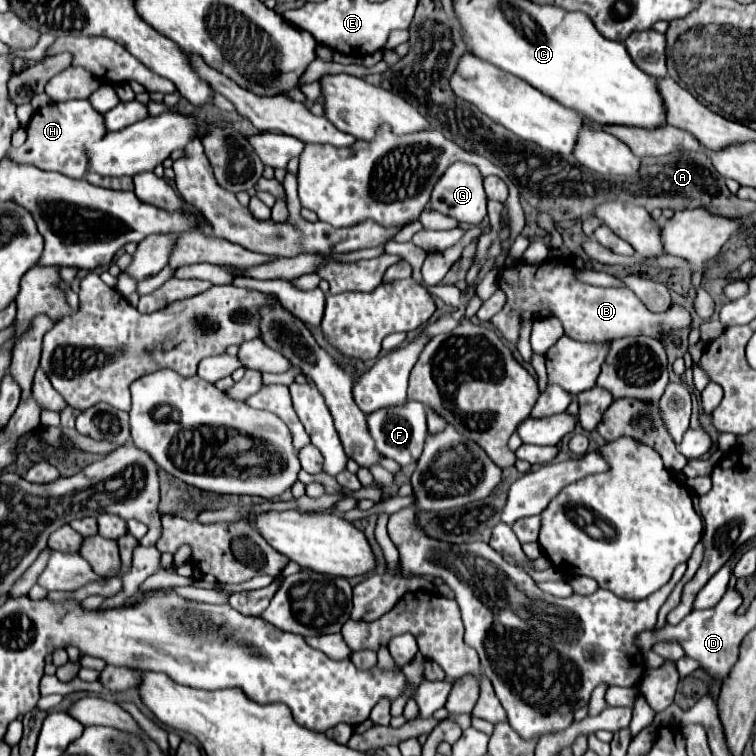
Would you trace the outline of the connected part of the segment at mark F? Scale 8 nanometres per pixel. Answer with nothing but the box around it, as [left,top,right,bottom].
[367,401,427,465]

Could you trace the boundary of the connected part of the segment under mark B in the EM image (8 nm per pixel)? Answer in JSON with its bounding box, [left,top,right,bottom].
[491,259,691,345]

